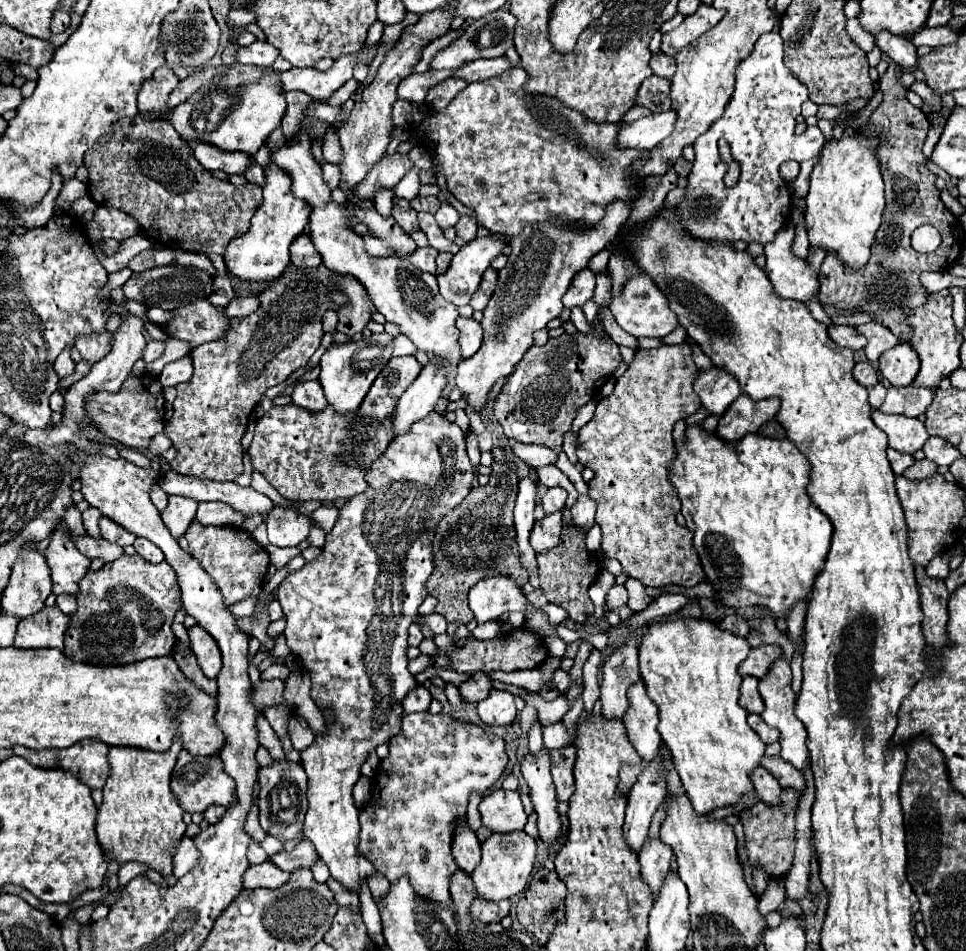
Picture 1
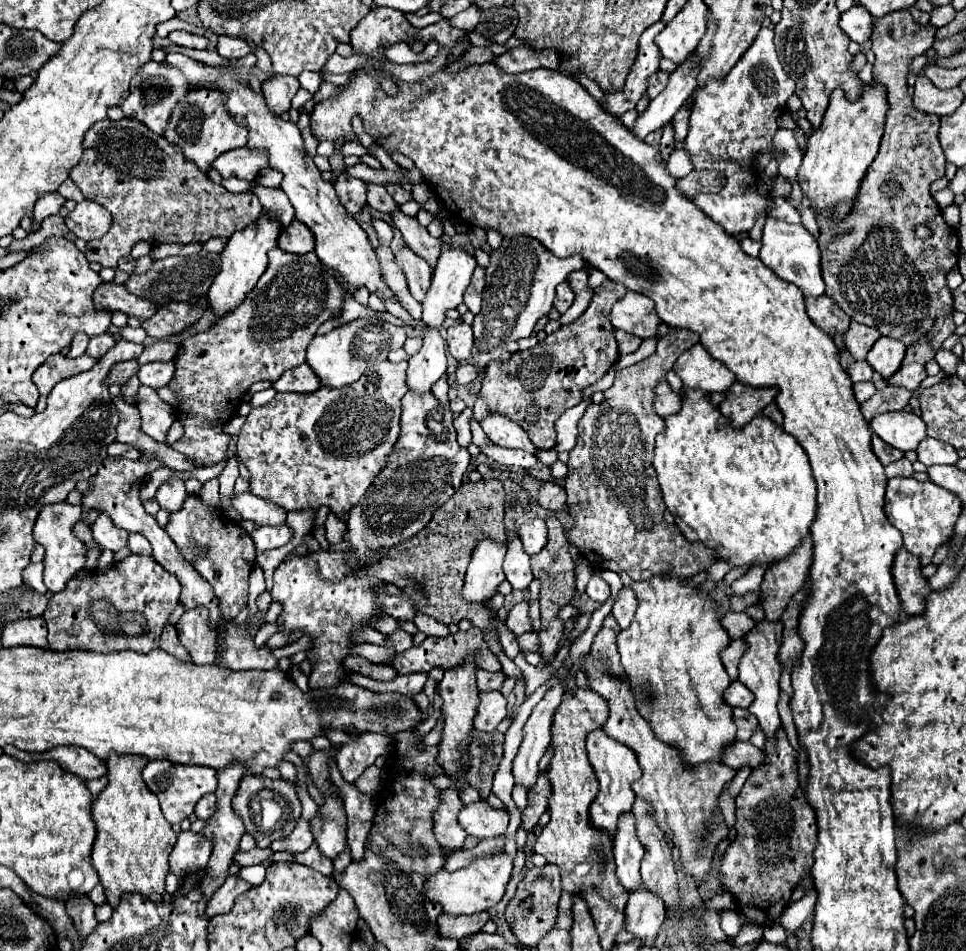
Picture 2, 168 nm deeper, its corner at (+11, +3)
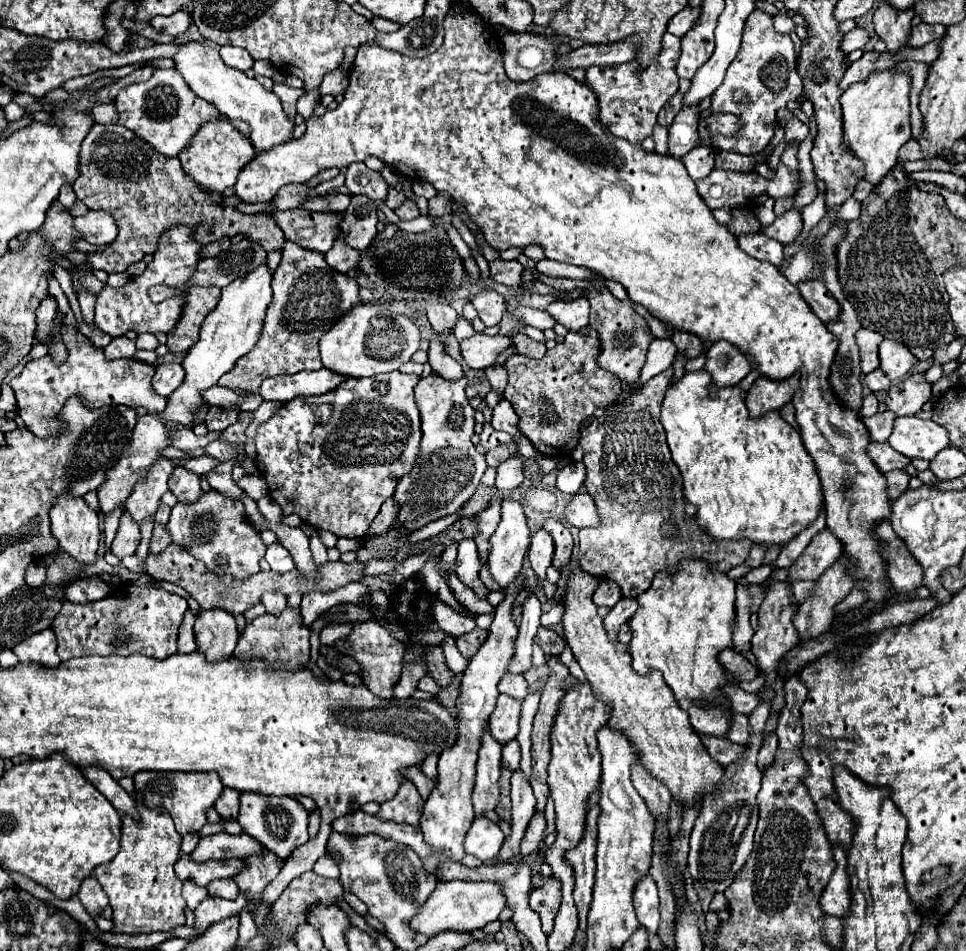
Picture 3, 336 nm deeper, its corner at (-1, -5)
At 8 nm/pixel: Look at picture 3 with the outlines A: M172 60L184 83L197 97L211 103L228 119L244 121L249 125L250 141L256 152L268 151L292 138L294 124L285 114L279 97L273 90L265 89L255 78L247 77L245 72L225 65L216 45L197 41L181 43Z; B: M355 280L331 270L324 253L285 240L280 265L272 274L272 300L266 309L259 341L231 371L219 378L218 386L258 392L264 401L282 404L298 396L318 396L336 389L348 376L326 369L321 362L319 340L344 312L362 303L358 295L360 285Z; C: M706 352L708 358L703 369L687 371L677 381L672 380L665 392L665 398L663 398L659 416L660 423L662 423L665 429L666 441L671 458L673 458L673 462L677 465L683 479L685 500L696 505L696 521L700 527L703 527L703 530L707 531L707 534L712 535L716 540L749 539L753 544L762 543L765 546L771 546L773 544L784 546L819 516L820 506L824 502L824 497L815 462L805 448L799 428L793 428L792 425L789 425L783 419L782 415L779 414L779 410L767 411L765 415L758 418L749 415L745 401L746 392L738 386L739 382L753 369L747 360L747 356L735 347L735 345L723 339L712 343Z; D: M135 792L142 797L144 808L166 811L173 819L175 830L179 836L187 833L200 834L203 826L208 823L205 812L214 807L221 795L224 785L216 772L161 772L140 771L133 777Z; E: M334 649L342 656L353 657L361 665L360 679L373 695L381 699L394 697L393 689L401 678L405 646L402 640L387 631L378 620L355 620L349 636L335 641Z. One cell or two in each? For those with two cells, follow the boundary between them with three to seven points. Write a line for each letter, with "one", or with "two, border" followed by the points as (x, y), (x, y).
A: one
B: two, border (324, 366), (313, 370), (301, 370), (292, 374), (268, 376), (260, 384), (258, 391)
C: two, border (703, 368), (710, 374), (711, 386), (709, 393), (711, 395), (721, 386), (737, 386)
D: one
E: one

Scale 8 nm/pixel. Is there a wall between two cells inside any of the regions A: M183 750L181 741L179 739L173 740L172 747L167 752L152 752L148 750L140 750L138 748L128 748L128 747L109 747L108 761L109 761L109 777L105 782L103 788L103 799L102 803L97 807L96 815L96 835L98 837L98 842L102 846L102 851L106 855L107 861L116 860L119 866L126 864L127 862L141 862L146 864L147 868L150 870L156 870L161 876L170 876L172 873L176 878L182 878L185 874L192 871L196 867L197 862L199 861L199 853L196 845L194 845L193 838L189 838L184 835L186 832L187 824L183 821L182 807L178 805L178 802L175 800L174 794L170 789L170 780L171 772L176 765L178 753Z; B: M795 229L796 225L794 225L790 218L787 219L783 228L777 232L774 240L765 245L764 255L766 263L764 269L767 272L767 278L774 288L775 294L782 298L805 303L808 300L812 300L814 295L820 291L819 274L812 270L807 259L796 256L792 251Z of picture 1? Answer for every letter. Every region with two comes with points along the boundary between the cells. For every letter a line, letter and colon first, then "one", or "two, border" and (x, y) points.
A: two, border (184, 836), (174, 845), (171, 853), (173, 872)
B: one

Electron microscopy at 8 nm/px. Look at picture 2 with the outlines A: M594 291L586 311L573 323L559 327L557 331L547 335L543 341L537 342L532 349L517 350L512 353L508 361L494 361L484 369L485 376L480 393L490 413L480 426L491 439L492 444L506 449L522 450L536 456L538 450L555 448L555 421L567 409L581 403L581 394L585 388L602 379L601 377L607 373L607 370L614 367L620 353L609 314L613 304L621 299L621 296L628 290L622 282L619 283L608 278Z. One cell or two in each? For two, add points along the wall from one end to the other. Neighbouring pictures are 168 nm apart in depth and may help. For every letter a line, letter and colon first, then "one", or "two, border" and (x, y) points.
A: two, border (490, 413), (498, 412), (507, 416), (526, 434), (538, 449)

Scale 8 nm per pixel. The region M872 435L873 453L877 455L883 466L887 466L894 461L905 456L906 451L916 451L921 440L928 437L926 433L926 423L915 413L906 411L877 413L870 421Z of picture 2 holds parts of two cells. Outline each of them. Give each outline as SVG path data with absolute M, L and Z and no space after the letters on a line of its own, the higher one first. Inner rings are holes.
M913 412L877 413L870 426L884 443L903 452L916 451L919 442L928 437L926 423Z
M877 434L872 435L872 446L873 453L877 455L877 458L883 466L887 466L894 461L899 461L899 459L905 456L905 452L900 449L895 449L895 447L891 447L891 445L887 445Z

